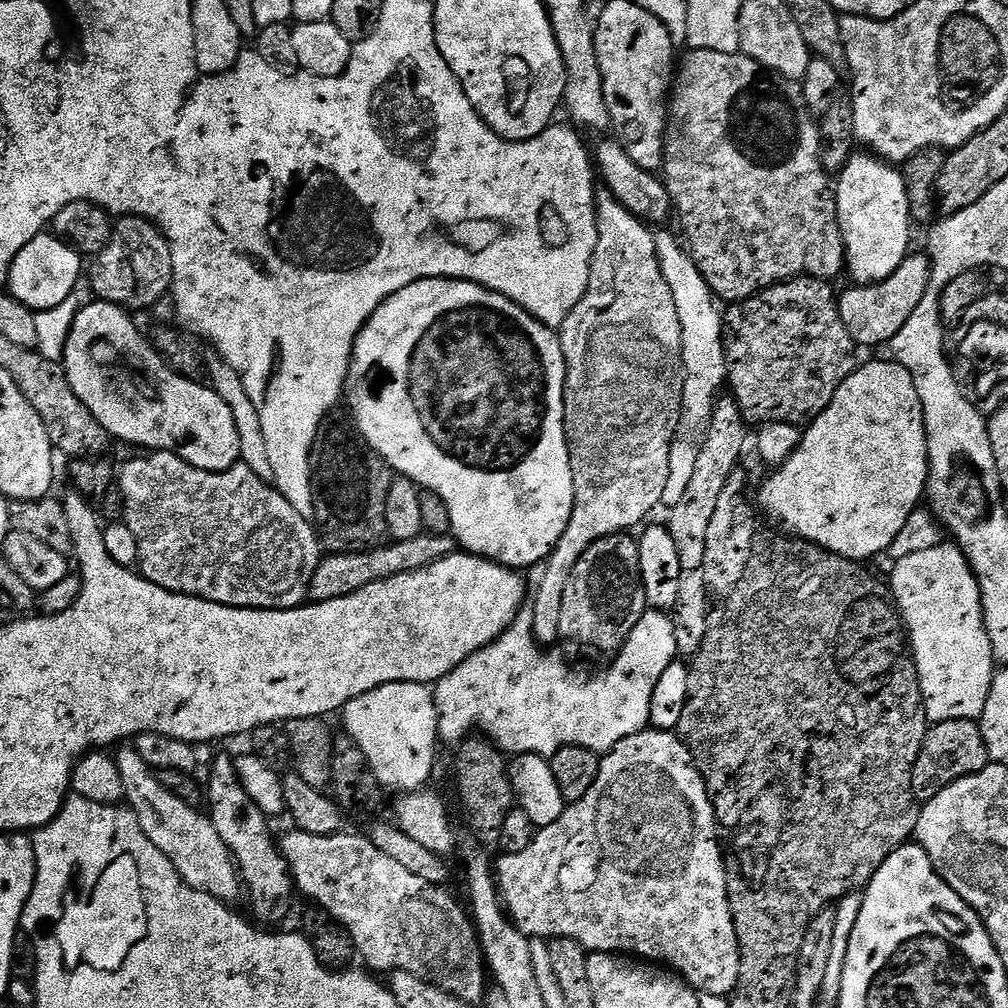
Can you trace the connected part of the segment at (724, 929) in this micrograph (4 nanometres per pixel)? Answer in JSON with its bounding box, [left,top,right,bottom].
[494,730,740,998]

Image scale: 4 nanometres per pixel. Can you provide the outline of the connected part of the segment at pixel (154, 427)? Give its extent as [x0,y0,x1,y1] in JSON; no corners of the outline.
[62,298,241,472]

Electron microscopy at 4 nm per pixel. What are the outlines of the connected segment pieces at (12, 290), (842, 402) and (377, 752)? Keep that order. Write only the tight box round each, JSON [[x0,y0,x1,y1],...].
[[7,234,82,312],[758,360,928,562],[343,682,440,793]]

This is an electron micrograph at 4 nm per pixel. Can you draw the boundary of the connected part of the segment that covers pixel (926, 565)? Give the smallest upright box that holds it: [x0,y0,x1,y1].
[890,542,994,724]

